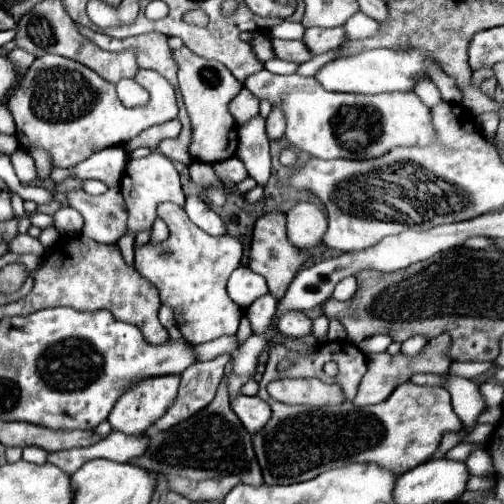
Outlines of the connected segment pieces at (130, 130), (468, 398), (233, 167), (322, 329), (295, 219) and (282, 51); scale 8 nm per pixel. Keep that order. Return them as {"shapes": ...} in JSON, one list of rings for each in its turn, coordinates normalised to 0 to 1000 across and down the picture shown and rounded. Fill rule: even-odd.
{"shapes":[[[[83,109],[40,153],[36,177],[28,177],[16,192],[16,216],[28,228],[30,268],[44,296],[60,292],[87,296],[103,312],[103,331],[139,331],[139,327],[151,327],[155,319],[167,319],[171,312],[179,312],[183,304],[190,304],[198,296],[254,284],[278,260],[294,256],[298,248],[313,248],[306,240],[325,244],[353,228],[345,173],[333,161],[329,161],[329,169],[306,169],[306,177],[294,177],[294,185],[302,188],[294,208],[246,212],[230,188],[230,173],[218,161],[206,161],[183,137],[175,137],[163,125],[151,125],[143,117],[131,117],[123,109]]],[[[889,744],[881,768],[889,772],[889,780],[897,784],[897,808],[901,819],[913,827],[921,851],[933,859],[944,847],[944,831],[952,827],[952,819],[960,815],[960,796],[952,788],[948,764],[921,752],[921,748],[897,748]]],[[[456,312],[448,319],[437,319],[433,327],[421,327],[421,331],[440,355],[456,355],[464,363],[476,363],[492,351],[492,339],[488,339],[484,323],[472,312]]],[[[631,625],[619,633],[619,661],[635,673],[635,681],[647,677],[647,661],[651,661],[651,633],[643,625]]],[[[591,403],[571,423],[571,474],[591,494],[619,494],[639,482],[647,462],[647,427],[619,403]]],[[[540,77],[540,97],[544,97],[548,113],[567,117],[567,121],[603,125],[603,121],[619,117],[615,101],[607,97],[607,89],[599,89],[599,81],[560,81],[560,77]]]]}

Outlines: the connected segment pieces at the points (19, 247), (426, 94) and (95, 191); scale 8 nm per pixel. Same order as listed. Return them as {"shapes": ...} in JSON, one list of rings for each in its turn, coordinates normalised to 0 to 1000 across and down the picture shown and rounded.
{"shapes":[[[[36,464],[18,480],[18,498],[28,502],[67,502],[71,506],[85,506],[89,492],[73,472],[65,472],[56,464]]],[[[837,153],[837,157],[821,169],[821,185],[825,185],[849,212],[853,212],[853,208],[865,208],[869,200],[877,200],[865,169],[861,169],[857,161],[849,161],[845,153]]],[[[179,355],[179,359],[167,359],[167,379],[179,383],[179,387],[202,387],[202,383],[214,379],[214,367],[206,359]]]]}

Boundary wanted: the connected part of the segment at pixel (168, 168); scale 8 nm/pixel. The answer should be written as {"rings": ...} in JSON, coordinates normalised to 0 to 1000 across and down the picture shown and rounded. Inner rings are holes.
{"rings":[[[298,304],[286,315],[266,315],[254,319],[250,343],[242,355],[242,391],[250,399],[254,415],[254,454],[250,462],[278,462],[278,458],[298,458],[306,438],[310,438],[310,411],[325,399],[341,399],[357,411],[365,411],[365,379],[357,367],[357,347],[345,335],[341,319],[325,312],[321,304]]]}

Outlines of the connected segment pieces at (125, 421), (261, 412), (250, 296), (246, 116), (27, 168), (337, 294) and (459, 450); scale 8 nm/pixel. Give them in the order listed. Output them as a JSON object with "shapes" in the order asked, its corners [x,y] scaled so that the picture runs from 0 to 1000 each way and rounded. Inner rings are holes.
{"shapes":[[[[321,744],[321,748],[290,752],[290,756],[282,756],[282,764],[266,768],[266,772],[254,772],[234,792],[234,800],[226,804],[226,812],[218,815],[214,835],[218,835],[222,851],[242,855],[246,863],[282,867],[294,855],[294,847],[306,843],[333,815],[333,808],[341,804],[341,796],[353,784],[353,760],[357,760],[353,744]]],[[[468,784],[456,792],[456,808],[496,859],[512,859],[512,851],[520,851],[520,843],[536,831],[536,808],[516,788]]],[[[472,530],[452,554],[452,585],[476,609],[496,609],[512,589],[528,585],[532,565],[520,546],[496,538],[492,530]]],[[[480,177],[460,200],[456,200],[456,224],[468,240],[472,252],[480,252],[484,244],[492,244],[500,232],[512,228],[512,196],[492,181],[492,177]]],[[[36,296],[36,300],[28,300],[20,308],[20,315],[24,315],[32,347],[36,347],[36,355],[44,363],[60,363],[60,359],[71,355],[71,327],[67,327],[67,315],[56,304],[48,304],[48,300]]],[[[687,550],[687,554],[679,554],[667,565],[667,573],[659,581],[659,593],[667,593],[667,597],[690,597],[702,581],[706,581],[706,554],[702,550]]],[[[909,879],[905,887],[897,887],[885,907],[901,911],[901,915],[921,915],[933,903],[933,879]]]]}

